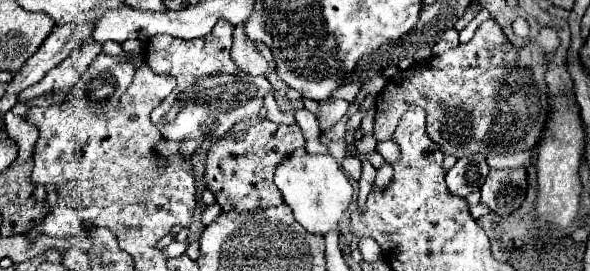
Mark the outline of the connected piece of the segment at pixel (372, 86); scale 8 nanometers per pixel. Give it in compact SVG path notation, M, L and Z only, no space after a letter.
M383 74L377 75L373 80L365 83L356 96L355 104L360 105L369 93L378 94L385 87L387 78Z

